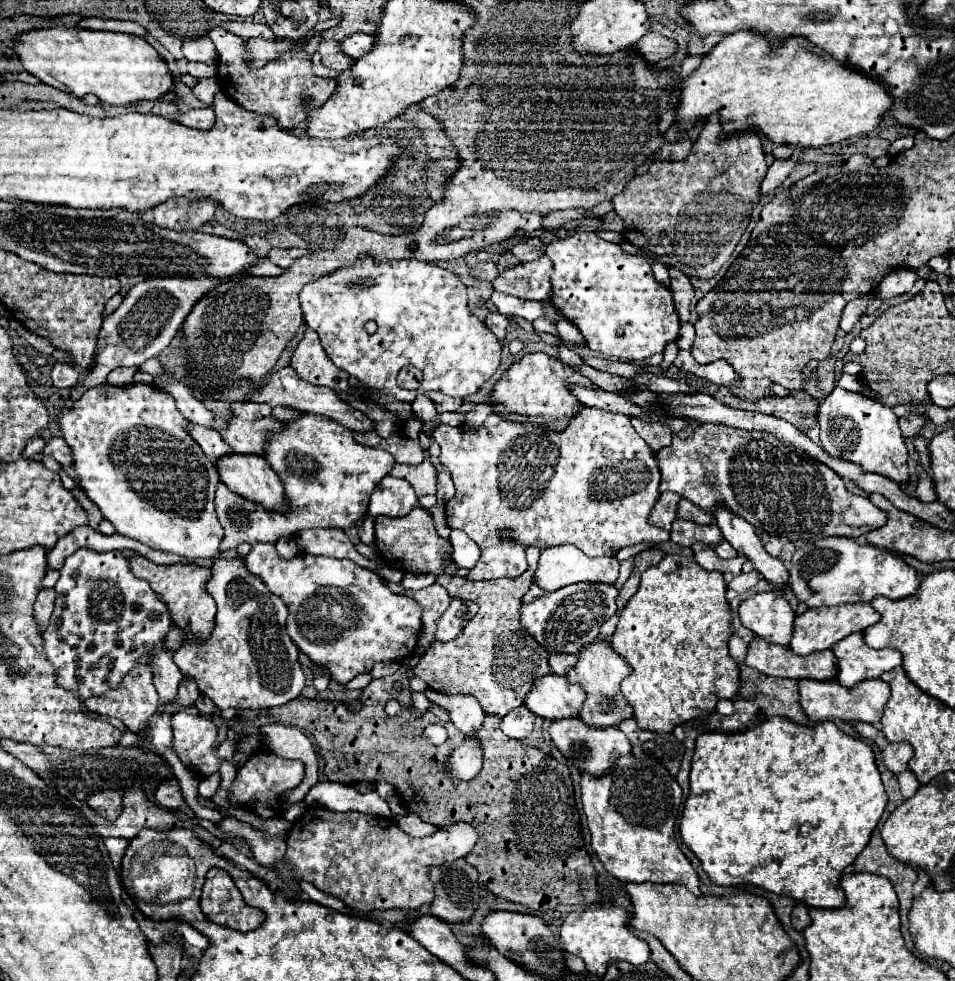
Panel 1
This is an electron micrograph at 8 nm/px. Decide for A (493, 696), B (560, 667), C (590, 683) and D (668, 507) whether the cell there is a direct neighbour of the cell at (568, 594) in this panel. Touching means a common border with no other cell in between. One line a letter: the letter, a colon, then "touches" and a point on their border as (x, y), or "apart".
A: touches (523, 626)
B: touches (564, 652)
C: touches (587, 644)
D: apart

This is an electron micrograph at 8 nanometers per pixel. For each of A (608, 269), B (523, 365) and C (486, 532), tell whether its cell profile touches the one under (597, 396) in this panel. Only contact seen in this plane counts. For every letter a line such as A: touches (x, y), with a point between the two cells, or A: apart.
A: apart
B: touches (576, 396)
C: touches (608, 410)

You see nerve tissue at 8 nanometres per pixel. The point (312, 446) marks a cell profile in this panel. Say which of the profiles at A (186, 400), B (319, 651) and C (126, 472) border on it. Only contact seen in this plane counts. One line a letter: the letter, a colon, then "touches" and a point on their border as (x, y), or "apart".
A: apart
B: touches (264, 542)
C: touches (217, 517)

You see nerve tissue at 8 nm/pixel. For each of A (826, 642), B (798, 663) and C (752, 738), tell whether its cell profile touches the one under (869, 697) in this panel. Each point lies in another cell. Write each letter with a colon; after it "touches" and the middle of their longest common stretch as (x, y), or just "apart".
A: apart
B: touches (816, 679)
C: touches (826, 720)

